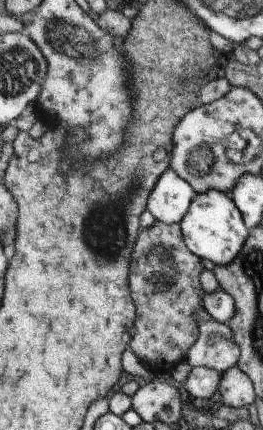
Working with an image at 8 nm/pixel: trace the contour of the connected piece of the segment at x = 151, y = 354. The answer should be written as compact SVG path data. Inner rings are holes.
M153 221L147 229L139 230L133 247L133 263L129 263L129 291L133 291L133 303L137 309L133 343L129 343L129 347L139 362L152 372L170 371L177 362L184 361L189 347L192 347L197 339L197 321L212 319L201 307L203 291L199 277L204 270L201 261L185 248L178 224Z

